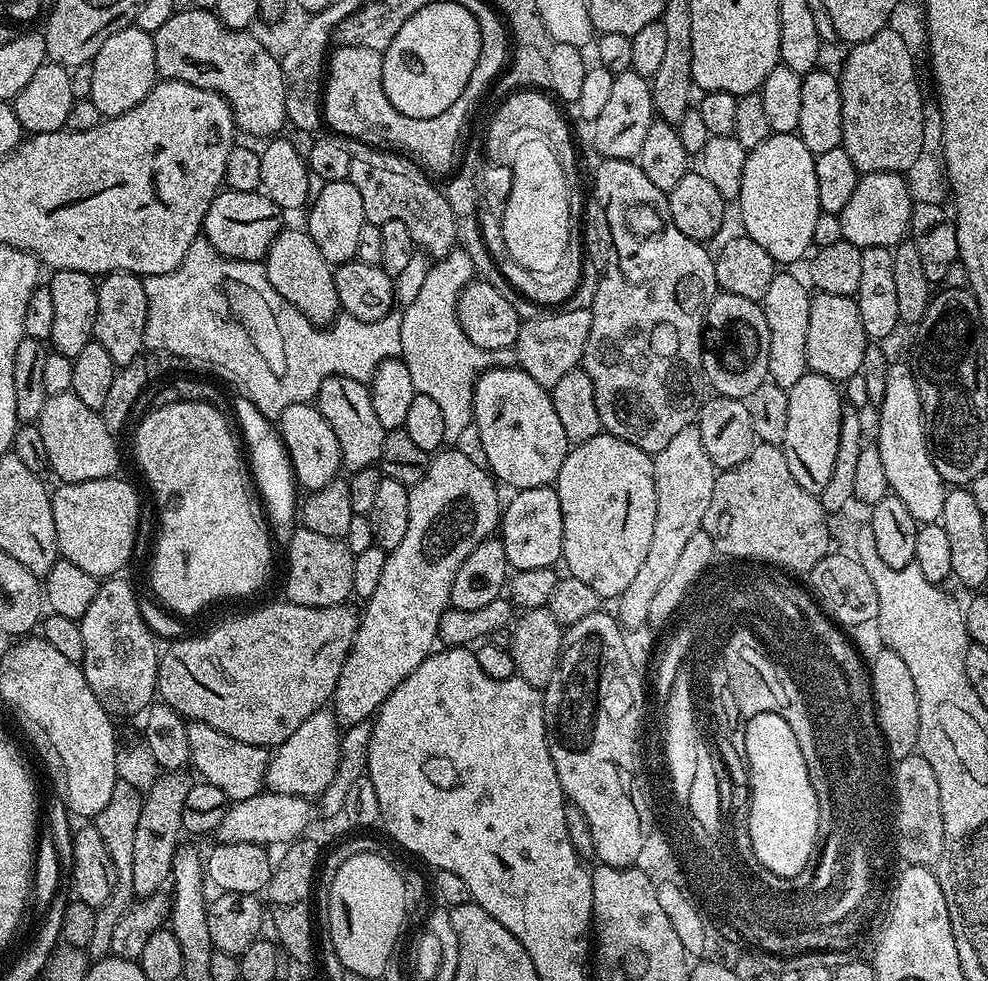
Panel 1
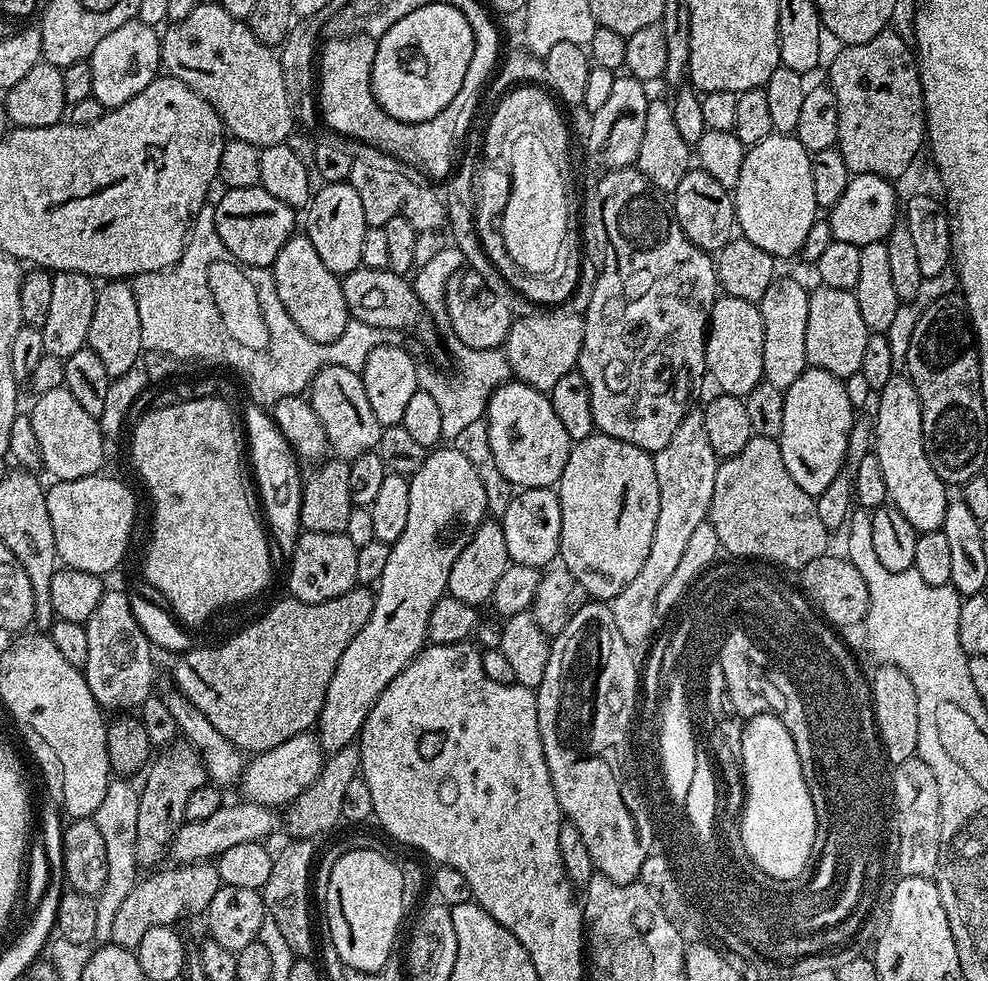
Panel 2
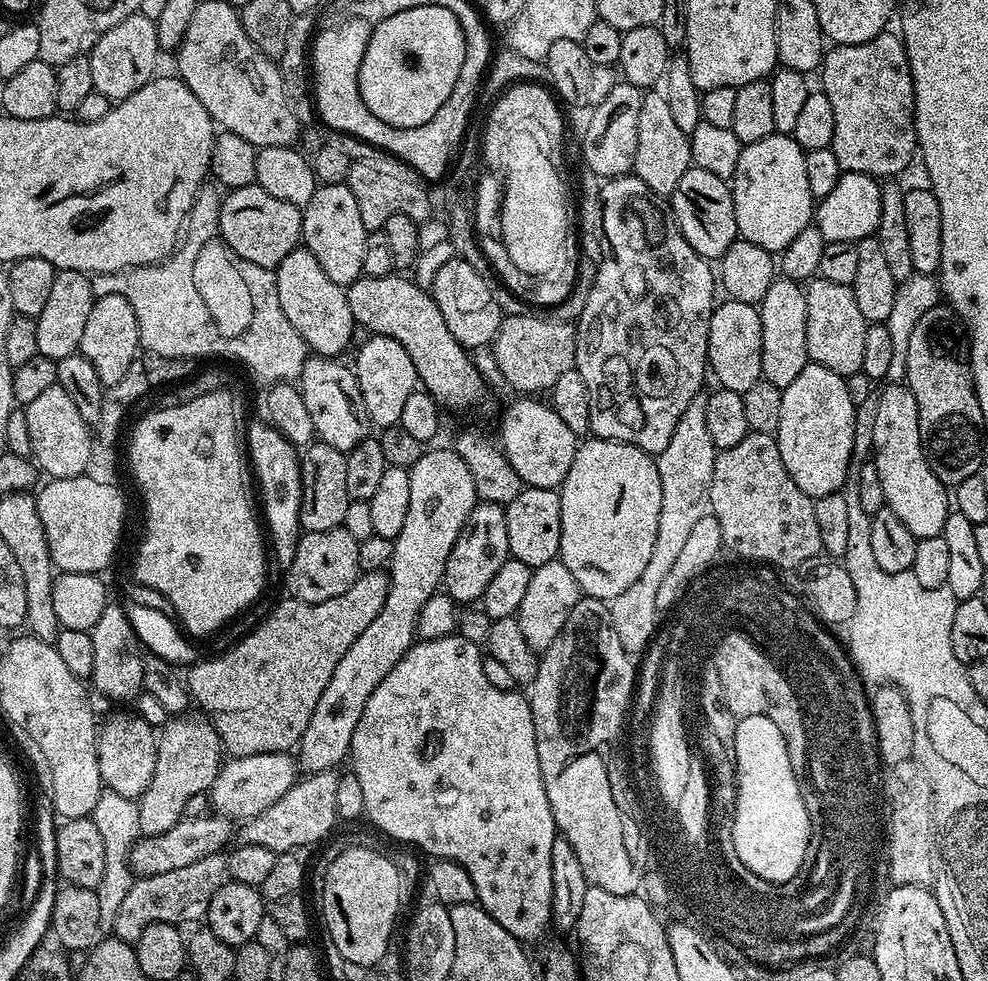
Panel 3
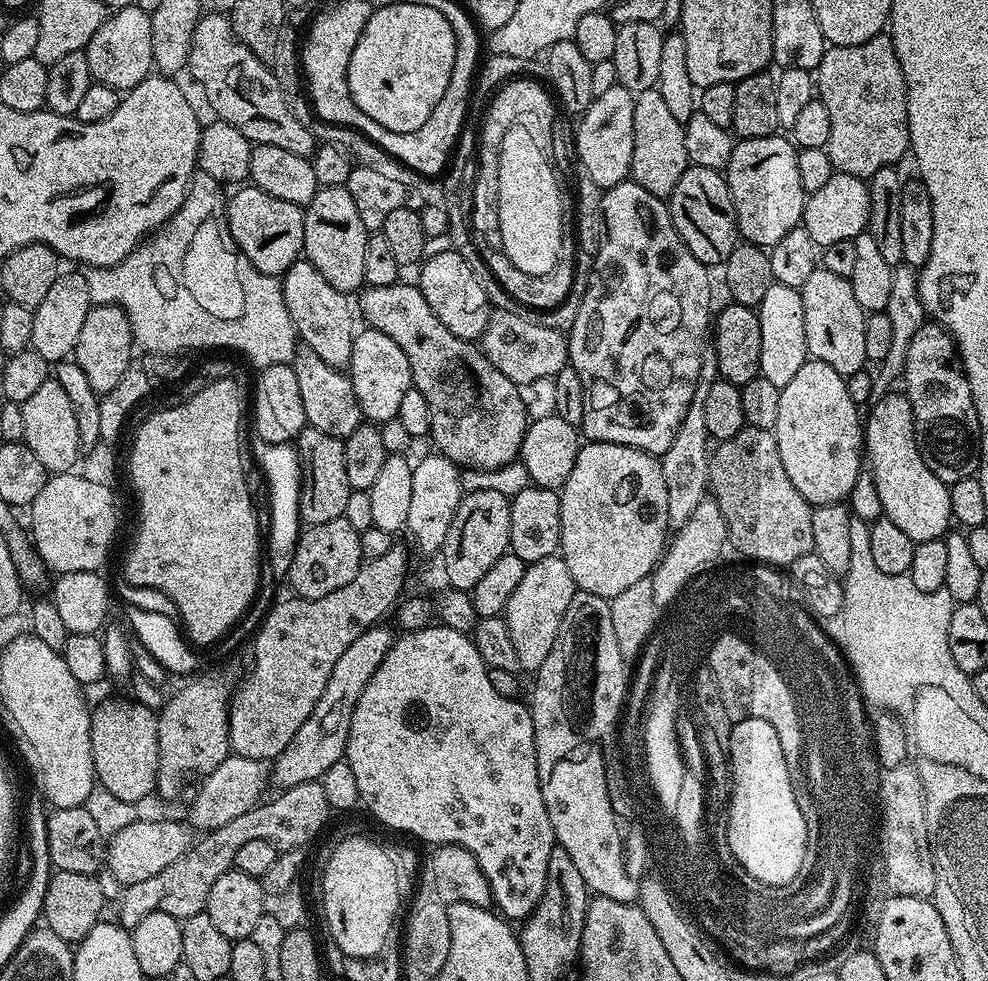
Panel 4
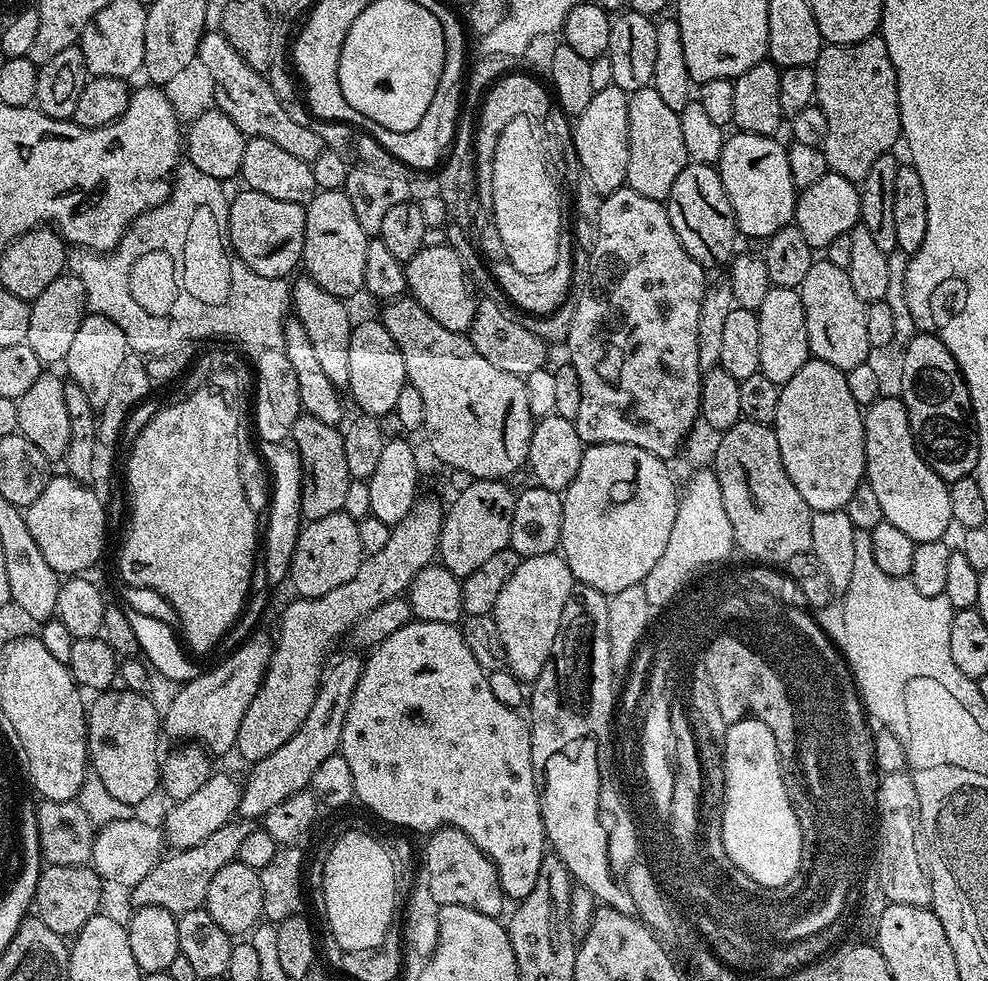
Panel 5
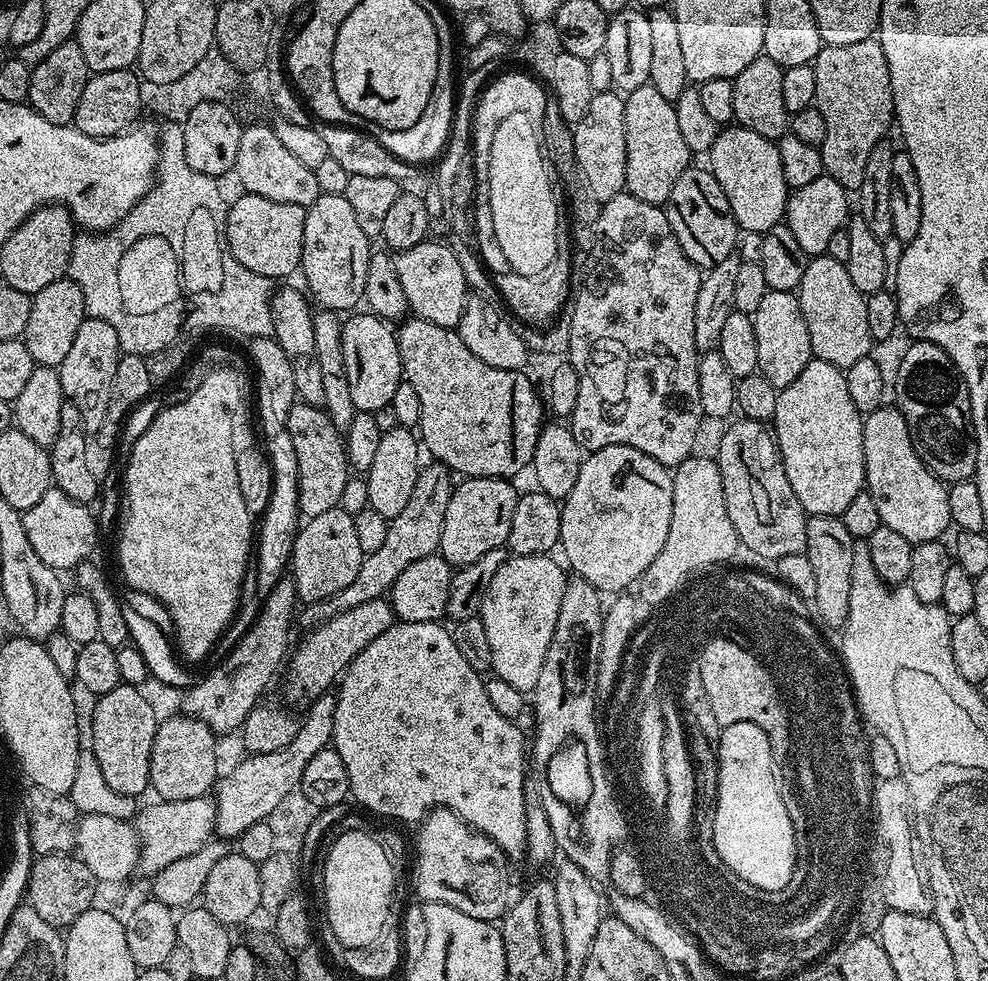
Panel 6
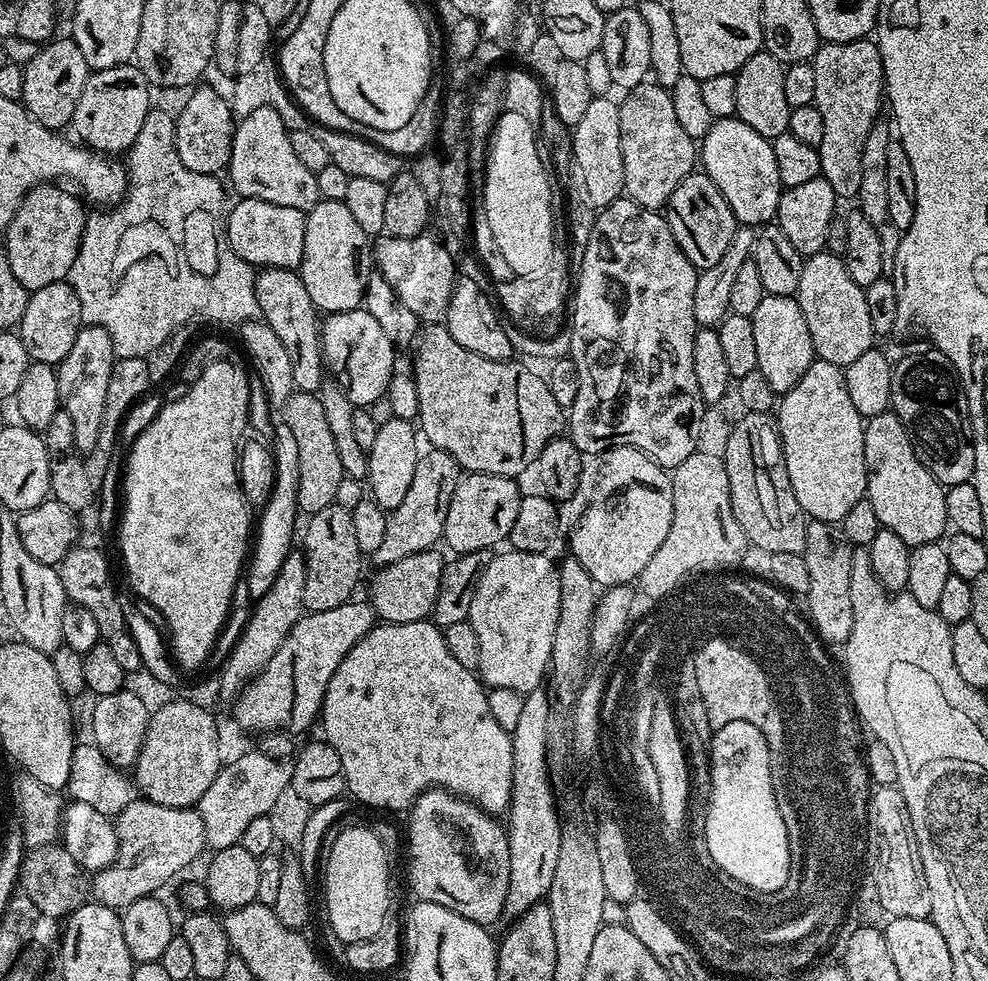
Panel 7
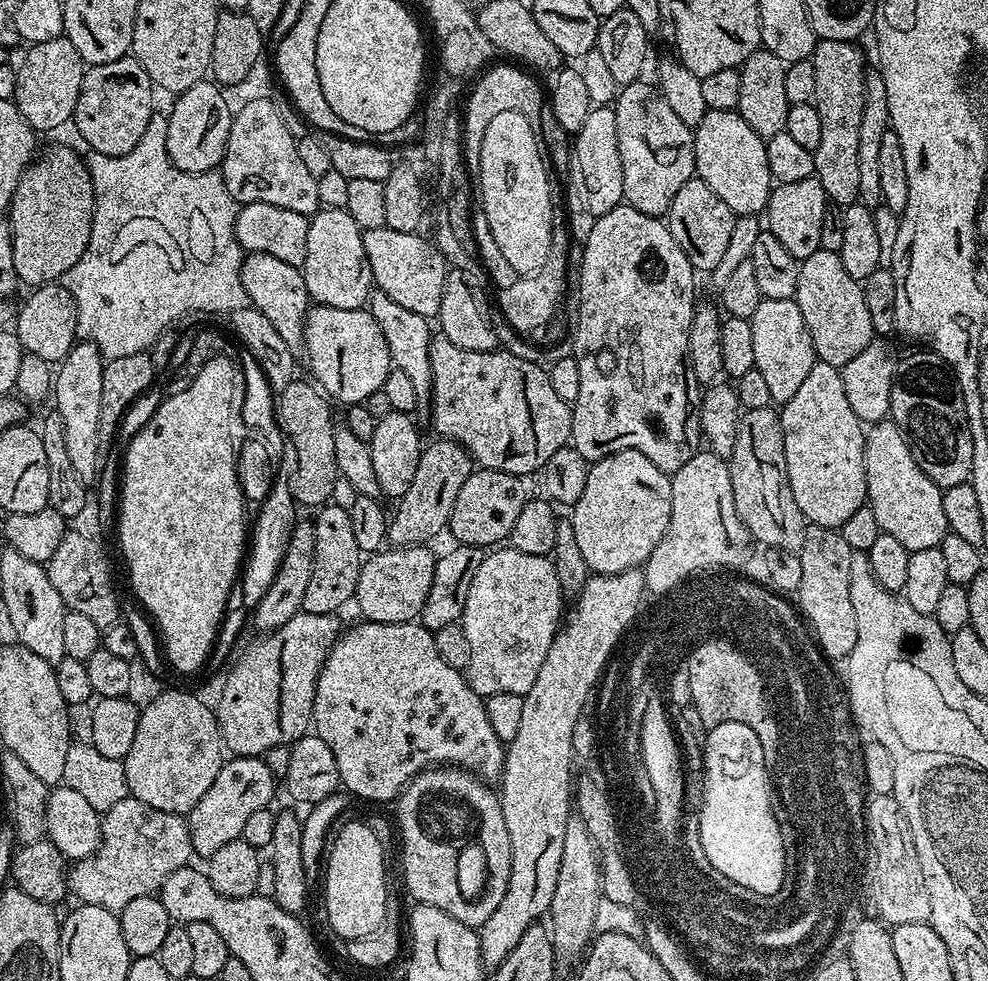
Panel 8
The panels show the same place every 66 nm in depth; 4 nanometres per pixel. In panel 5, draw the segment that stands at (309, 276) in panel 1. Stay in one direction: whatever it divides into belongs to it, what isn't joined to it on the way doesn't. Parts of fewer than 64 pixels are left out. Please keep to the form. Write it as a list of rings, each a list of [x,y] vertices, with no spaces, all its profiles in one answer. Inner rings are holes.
[[[301,278],[290,288],[290,308],[294,318],[302,322],[302,330],[306,330],[310,337],[314,355],[322,365],[326,378],[330,378],[330,382],[334,382],[334,386],[341,390],[347,389],[350,382],[350,338],[354,327],[354,320],[348,317],[348,308],[344,304],[347,303],[341,297],[326,294],[318,282],[307,278]]]

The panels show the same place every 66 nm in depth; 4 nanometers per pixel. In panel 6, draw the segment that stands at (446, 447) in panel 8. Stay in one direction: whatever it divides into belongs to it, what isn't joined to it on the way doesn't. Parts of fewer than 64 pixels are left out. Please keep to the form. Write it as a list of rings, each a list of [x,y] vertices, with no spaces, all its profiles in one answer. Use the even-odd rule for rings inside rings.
[[[439,462],[425,463],[418,474],[418,482],[414,482],[410,502],[406,502],[402,514],[388,521],[386,539],[383,540],[379,550],[365,555],[362,566],[358,570],[358,578],[354,578],[354,582],[350,582],[346,590],[334,594],[330,599],[305,607],[302,616],[308,620],[316,619],[316,622],[323,622],[338,612],[345,612],[354,606],[362,606],[362,602],[387,597],[391,593],[394,582],[402,574],[402,570],[410,566],[410,562],[418,562],[418,558],[426,558],[439,549],[442,526],[446,522],[446,506],[450,506],[453,487],[454,476],[447,466]]]

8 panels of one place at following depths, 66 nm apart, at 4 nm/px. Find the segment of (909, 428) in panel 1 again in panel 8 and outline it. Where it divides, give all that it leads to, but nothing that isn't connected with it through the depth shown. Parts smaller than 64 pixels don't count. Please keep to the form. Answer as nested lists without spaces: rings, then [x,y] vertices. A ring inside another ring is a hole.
[[[891,418],[880,420],[867,429],[864,437],[864,469],[868,483],[867,507],[874,510],[881,532],[892,535],[906,546],[908,553],[940,547],[942,538],[949,532],[946,513],[942,511],[943,491],[921,470],[900,427]]]

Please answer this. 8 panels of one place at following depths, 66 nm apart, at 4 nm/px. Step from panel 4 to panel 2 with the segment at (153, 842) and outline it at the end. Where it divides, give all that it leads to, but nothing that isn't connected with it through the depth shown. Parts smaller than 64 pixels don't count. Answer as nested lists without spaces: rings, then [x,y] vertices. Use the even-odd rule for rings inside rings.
[[[239,802],[240,804],[221,803],[210,818],[201,820],[190,820],[176,831],[170,845],[170,856],[177,865],[199,864],[201,862],[215,861],[217,856],[222,855],[230,846],[239,846],[242,842],[260,842],[272,832],[276,824],[277,813],[265,804],[254,804],[251,802]]]

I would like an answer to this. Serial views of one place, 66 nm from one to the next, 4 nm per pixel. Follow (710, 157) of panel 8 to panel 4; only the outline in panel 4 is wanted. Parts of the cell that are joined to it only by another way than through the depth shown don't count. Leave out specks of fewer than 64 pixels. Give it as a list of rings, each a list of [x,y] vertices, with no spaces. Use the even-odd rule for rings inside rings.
[[[787,135],[762,138],[740,138],[733,143],[726,179],[732,205],[736,211],[736,227],[747,243],[771,246],[790,230],[801,227],[806,193],[798,178],[798,151]]]

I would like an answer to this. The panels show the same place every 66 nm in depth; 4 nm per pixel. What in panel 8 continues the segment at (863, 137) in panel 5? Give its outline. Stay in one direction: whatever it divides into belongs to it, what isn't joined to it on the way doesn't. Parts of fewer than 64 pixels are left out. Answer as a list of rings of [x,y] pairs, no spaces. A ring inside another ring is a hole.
[[[820,40],[810,57],[814,66],[815,105],[822,118],[822,138],[818,142],[815,178],[826,190],[829,201],[847,206],[860,200],[858,190],[858,133],[866,95],[866,67],[859,43],[851,40]]]

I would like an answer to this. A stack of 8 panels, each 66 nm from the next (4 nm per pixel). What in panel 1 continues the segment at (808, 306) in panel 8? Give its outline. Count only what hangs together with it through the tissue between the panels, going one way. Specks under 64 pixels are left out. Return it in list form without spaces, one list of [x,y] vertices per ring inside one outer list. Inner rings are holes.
[[[816,292],[812,296],[810,326],[806,326],[806,362],[809,372],[817,372],[837,382],[858,376],[862,366],[862,354],[866,354],[869,343],[866,330],[862,330],[862,314],[858,314],[858,306],[853,297],[842,294],[826,294],[825,292]]]

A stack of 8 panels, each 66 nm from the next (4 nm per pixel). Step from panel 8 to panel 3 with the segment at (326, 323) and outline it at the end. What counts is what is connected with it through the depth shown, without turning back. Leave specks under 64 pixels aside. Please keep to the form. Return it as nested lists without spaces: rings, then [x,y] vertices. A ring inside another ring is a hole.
[[[369,335],[367,339],[356,352],[354,371],[362,390],[362,402],[366,402],[369,421],[377,429],[389,428],[399,424],[406,398],[410,398],[410,394],[417,391],[414,362],[410,362],[410,354],[406,354],[406,350],[402,350],[402,346],[394,342],[394,338]]]

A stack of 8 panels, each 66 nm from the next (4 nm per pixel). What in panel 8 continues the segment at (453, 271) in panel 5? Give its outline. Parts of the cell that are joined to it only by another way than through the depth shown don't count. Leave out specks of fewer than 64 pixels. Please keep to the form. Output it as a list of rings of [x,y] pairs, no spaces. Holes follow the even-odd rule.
[[[383,227],[365,228],[363,233],[373,285],[379,291],[390,294],[398,306],[411,310],[413,314],[422,314],[425,318],[439,317],[442,290],[450,271],[443,251],[437,246],[436,249],[430,241],[423,240],[419,231],[403,232]]]

